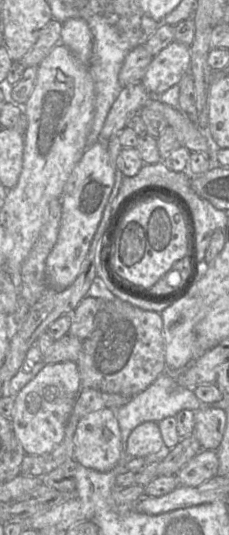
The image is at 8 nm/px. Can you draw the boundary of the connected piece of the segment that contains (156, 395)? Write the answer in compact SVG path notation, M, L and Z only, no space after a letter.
M164 372L144 391L133 396L128 403L115 410L115 415L121 431L121 440L123 447L125 447L128 436L143 422L156 422L167 418L175 417L175 415L182 410L198 410L204 405L210 403L202 403L195 396L193 389L188 389L177 384L175 374Z

